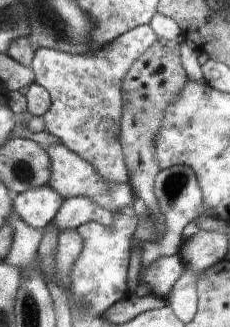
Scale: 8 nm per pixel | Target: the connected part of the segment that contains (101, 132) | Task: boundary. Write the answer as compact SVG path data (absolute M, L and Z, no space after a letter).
M151 24L125 32L115 40L105 44L98 52L92 54L74 54L60 49L37 46L36 58L32 68L36 71L36 81L52 93L52 108L44 115L46 131L60 137L73 151L80 153L92 162L92 166L112 184L129 183L127 163L123 159L121 147L121 116L123 79L128 75L132 65L141 57L148 47L156 43L156 32Z

